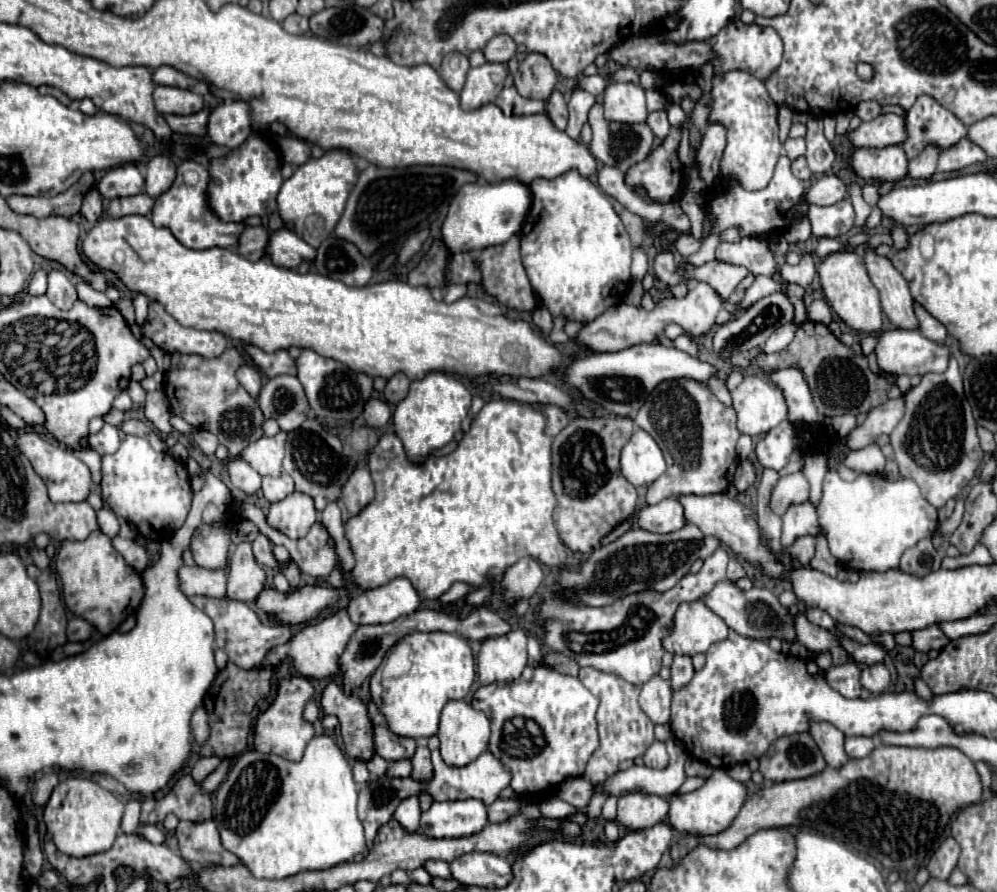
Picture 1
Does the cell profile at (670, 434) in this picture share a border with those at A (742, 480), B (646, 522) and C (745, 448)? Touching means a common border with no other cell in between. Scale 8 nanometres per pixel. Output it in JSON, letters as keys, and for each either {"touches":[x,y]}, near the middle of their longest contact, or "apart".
{"A":{"touches":[734,472]},"B":{"touches":[660,500]},"C":{"touches":[736,446]}}

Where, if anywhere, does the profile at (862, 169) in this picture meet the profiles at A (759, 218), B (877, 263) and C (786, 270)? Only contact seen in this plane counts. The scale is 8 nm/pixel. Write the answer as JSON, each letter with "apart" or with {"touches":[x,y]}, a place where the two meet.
{"A":"apart","B":"apart","C":"apart"}

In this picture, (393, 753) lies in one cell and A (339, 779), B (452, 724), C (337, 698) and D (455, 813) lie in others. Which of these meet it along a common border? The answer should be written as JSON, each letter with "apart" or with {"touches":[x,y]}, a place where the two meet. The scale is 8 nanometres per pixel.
{"A":"apart","B":"apart","C":{"touches":[373,739]},"D":"apart"}

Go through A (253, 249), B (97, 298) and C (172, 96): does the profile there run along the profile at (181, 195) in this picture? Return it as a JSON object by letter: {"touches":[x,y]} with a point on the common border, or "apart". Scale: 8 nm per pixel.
{"A":{"touches":[240,236]},"B":"apart","C":"apart"}

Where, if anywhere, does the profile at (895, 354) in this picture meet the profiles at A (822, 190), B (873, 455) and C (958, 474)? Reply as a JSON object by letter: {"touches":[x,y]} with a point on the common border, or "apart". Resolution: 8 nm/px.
{"A":"apart","B":"apart","C":{"touches":[939,372]}}

